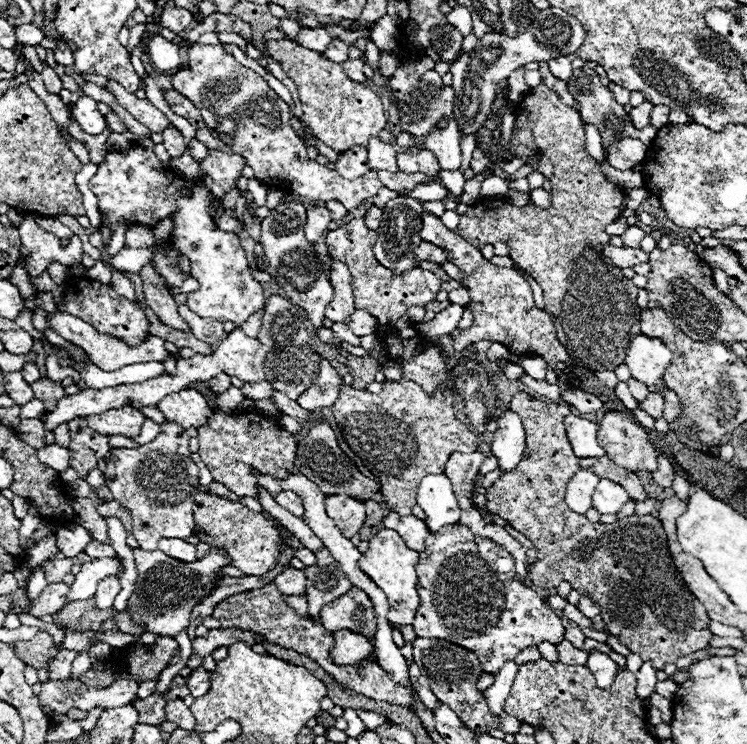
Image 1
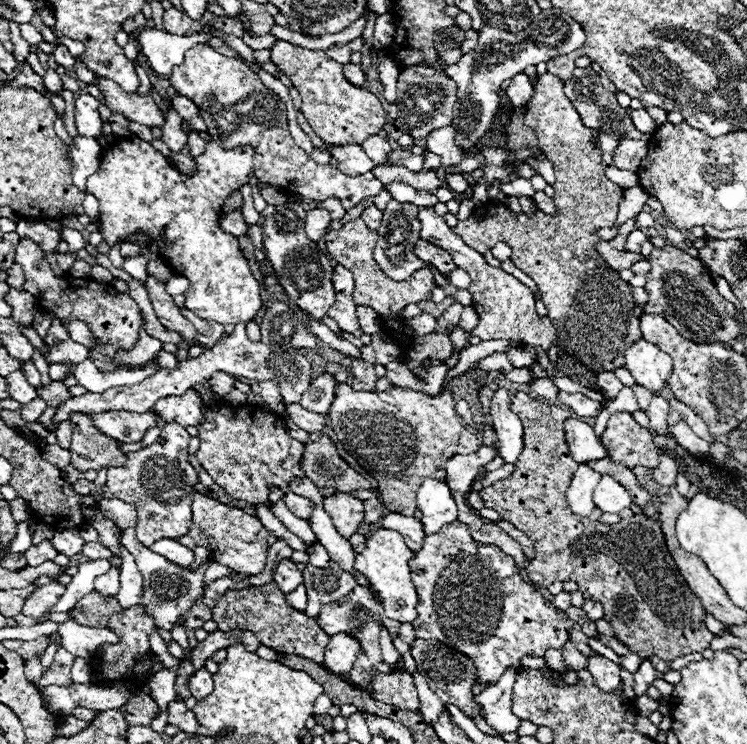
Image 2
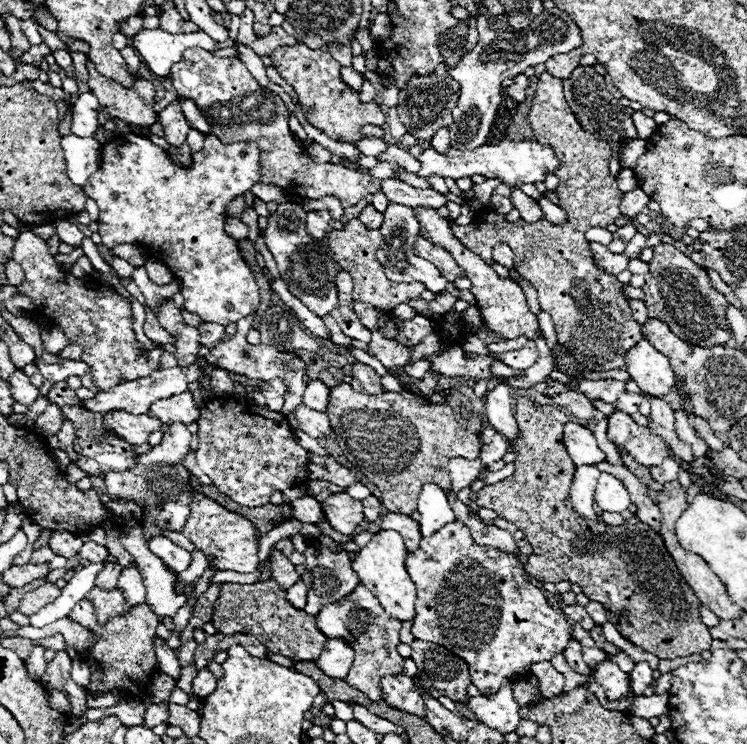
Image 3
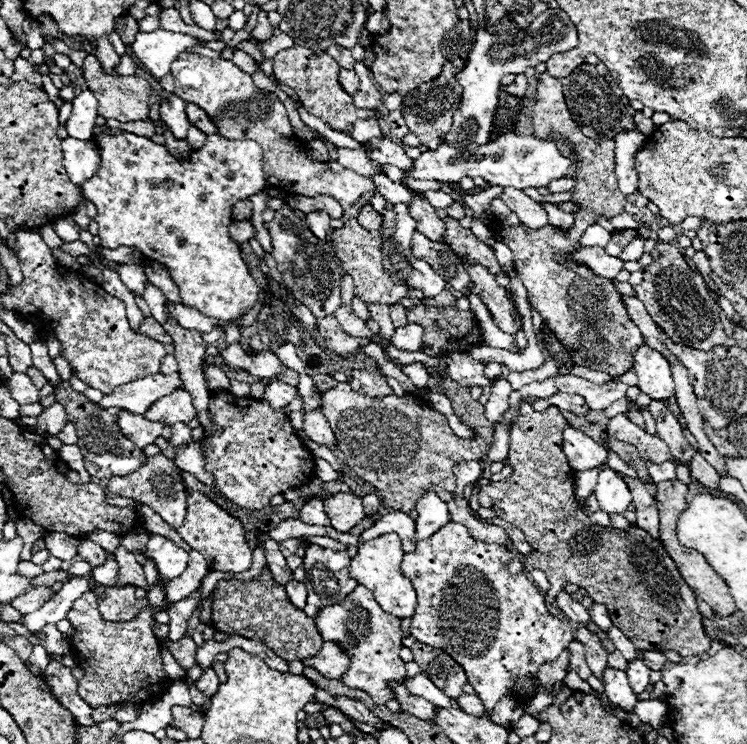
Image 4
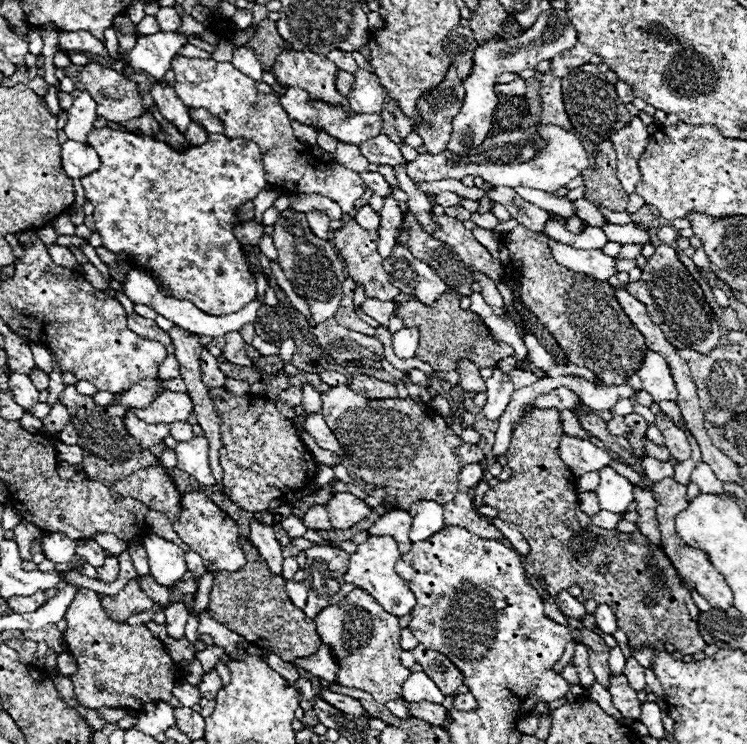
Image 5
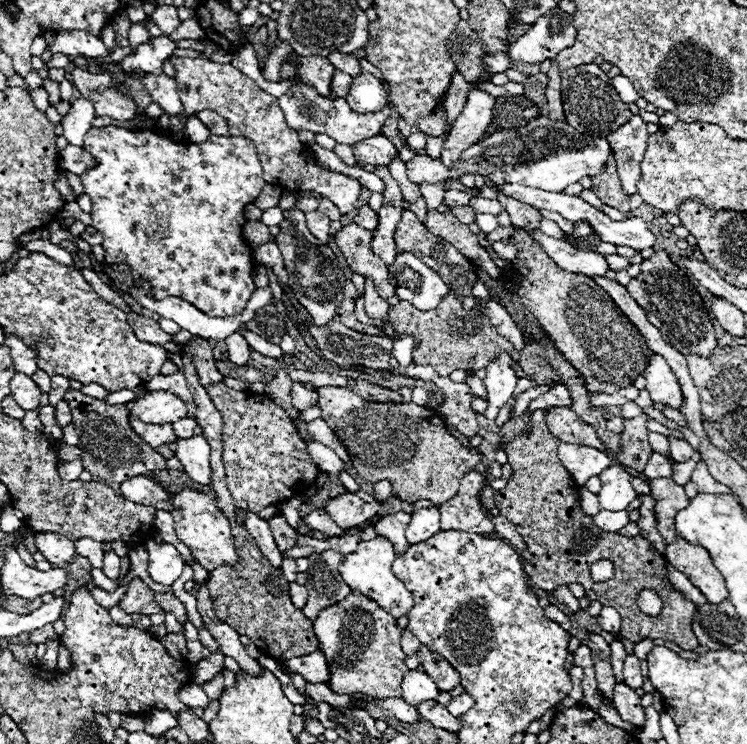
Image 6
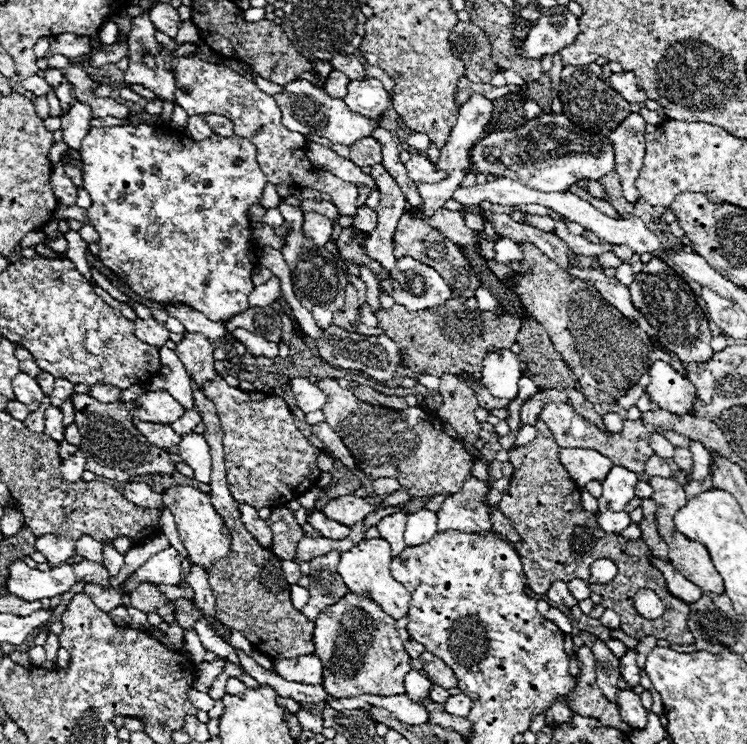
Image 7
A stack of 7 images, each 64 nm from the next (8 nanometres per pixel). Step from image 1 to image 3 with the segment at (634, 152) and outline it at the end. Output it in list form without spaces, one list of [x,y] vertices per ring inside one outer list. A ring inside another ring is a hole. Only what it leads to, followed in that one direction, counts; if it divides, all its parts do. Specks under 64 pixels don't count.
[[[638,138],[638,140],[630,140],[620,148],[620,166],[626,166],[630,170],[636,168],[638,158],[642,156],[642,152],[646,152],[646,140]]]

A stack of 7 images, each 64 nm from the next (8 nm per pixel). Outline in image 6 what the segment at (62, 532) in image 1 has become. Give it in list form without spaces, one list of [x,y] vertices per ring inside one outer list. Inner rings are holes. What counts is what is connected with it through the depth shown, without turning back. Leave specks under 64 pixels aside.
[[[38,534],[36,546],[52,566],[68,564],[76,556],[74,542],[62,534]]]

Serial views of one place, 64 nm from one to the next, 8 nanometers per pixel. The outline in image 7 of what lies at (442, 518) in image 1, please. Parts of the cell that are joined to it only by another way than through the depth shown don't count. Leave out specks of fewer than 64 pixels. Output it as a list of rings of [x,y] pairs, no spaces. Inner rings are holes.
[[[422,508],[414,514],[408,514],[408,522],[406,522],[406,530],[404,530],[406,546],[424,544],[426,540],[430,540],[436,534],[438,534],[438,516],[436,516],[436,512]]]

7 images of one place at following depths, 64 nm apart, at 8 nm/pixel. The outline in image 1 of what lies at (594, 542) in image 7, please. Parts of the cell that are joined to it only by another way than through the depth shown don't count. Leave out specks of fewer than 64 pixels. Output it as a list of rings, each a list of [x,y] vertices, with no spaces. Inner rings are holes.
[[[518,392],[510,400],[510,410],[516,412],[526,430],[526,454],[522,464],[514,472],[506,472],[486,490],[486,510],[508,520],[518,532],[522,532],[538,552],[536,562],[528,568],[530,580],[540,588],[556,588],[560,582],[570,582],[574,590],[582,596],[592,598],[602,610],[600,616],[606,622],[606,632],[616,636],[630,652],[638,654],[644,662],[650,662],[656,670],[662,670],[664,664],[676,662],[682,656],[688,656],[696,650],[704,650],[712,638],[708,628],[708,614],[696,596],[688,590],[682,576],[678,574],[674,560],[668,552],[668,540],[664,528],[654,516],[628,516],[614,524],[590,522],[582,514],[574,514],[566,502],[564,492],[568,482],[580,470],[578,458],[572,452],[572,446],[564,428],[564,414],[570,412],[568,406],[542,402],[532,398],[526,392]]]

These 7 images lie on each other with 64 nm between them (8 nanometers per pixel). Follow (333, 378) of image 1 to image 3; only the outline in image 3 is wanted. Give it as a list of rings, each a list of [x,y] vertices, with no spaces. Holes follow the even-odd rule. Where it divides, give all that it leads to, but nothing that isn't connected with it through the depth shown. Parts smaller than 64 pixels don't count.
[[[312,380],[302,396],[302,404],[318,412],[326,412],[328,400],[330,400],[330,388],[322,380]]]

